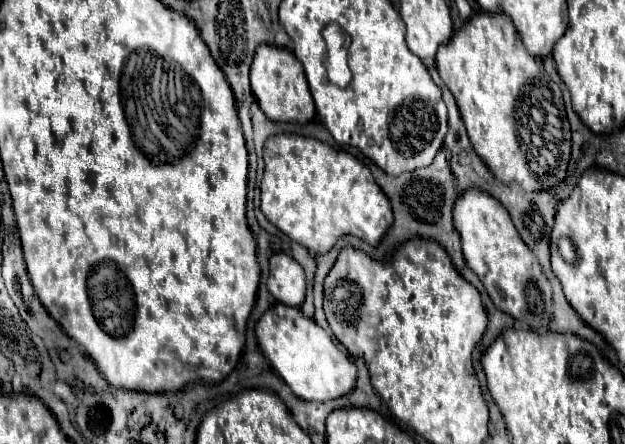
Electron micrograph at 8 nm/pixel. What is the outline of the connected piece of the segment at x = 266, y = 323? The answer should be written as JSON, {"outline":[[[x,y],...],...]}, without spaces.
{"outline":[[[279,302],[273,304],[257,322],[255,334],[263,354],[299,398],[327,402],[345,396],[355,388],[357,368],[349,354],[339,350],[331,336],[311,318],[305,318],[299,308],[291,308]]]}

